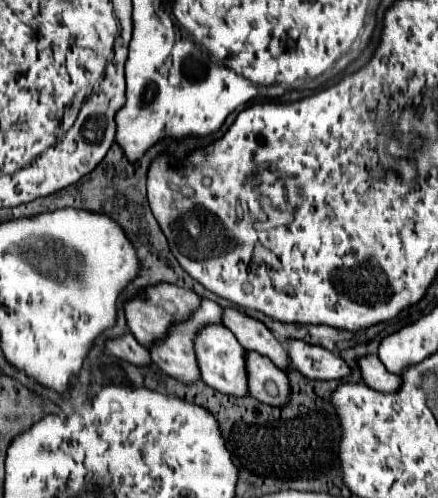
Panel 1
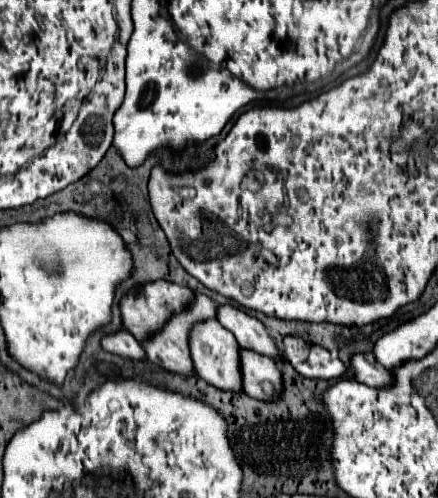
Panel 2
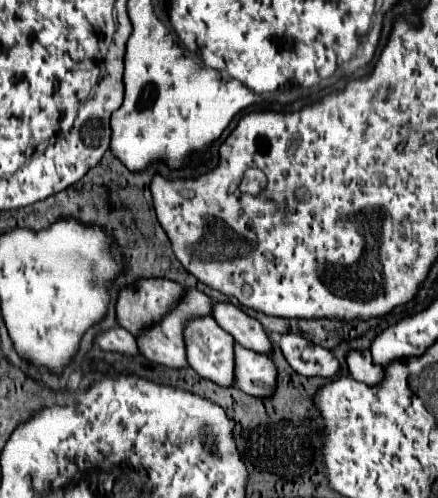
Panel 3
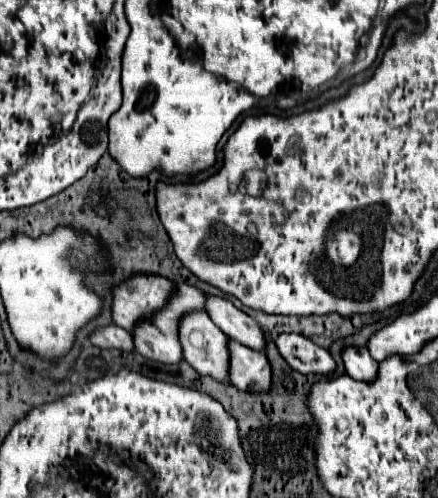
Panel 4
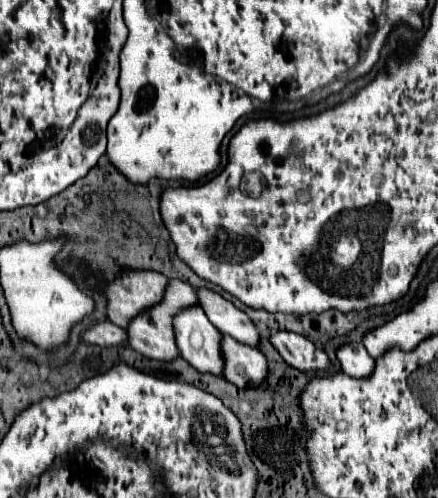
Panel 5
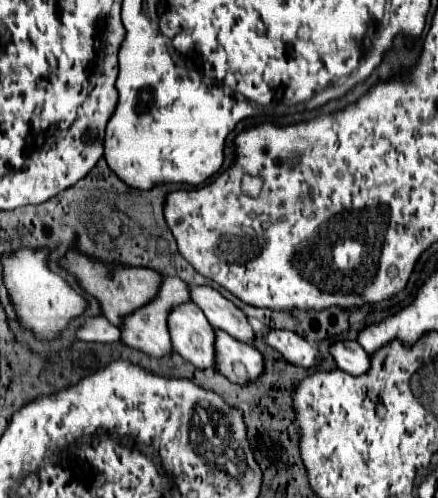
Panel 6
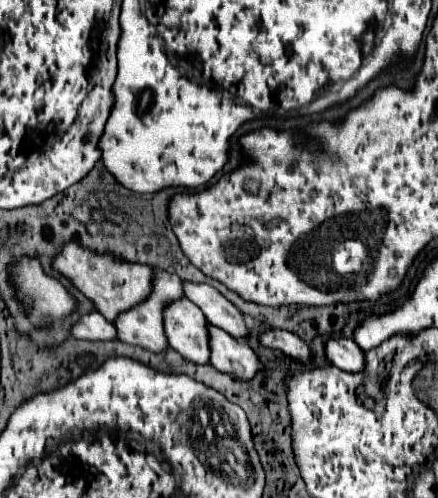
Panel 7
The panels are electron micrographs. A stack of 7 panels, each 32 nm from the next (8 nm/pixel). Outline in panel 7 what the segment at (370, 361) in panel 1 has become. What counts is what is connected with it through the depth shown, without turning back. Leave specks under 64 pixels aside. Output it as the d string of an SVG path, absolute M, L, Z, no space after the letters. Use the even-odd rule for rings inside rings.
M330 338L324 346L326 358L346 372L358 372L364 366L362 350L350 338Z

